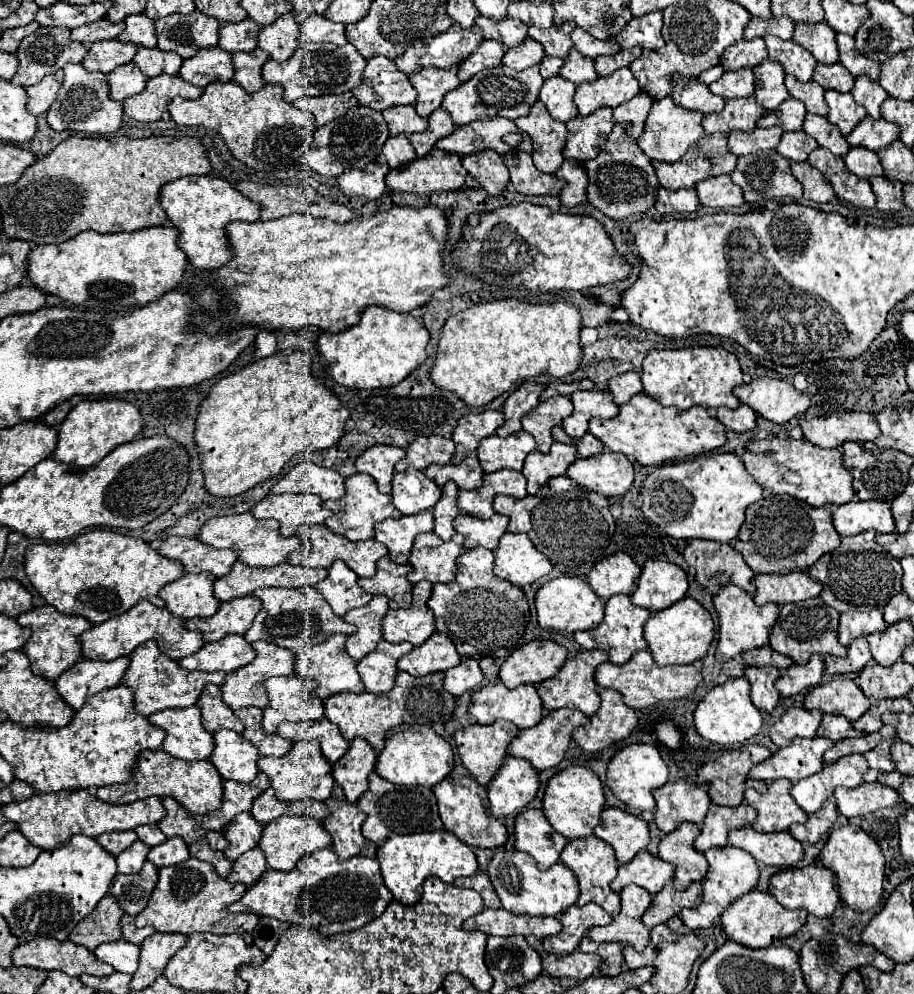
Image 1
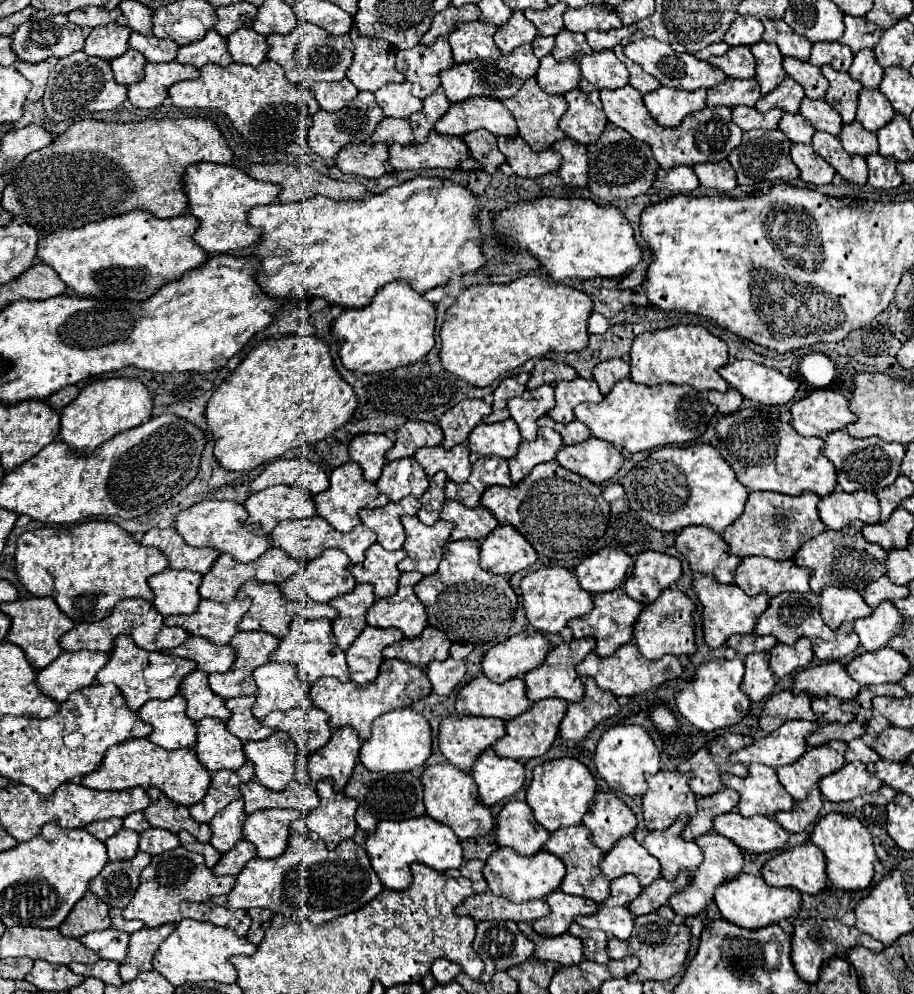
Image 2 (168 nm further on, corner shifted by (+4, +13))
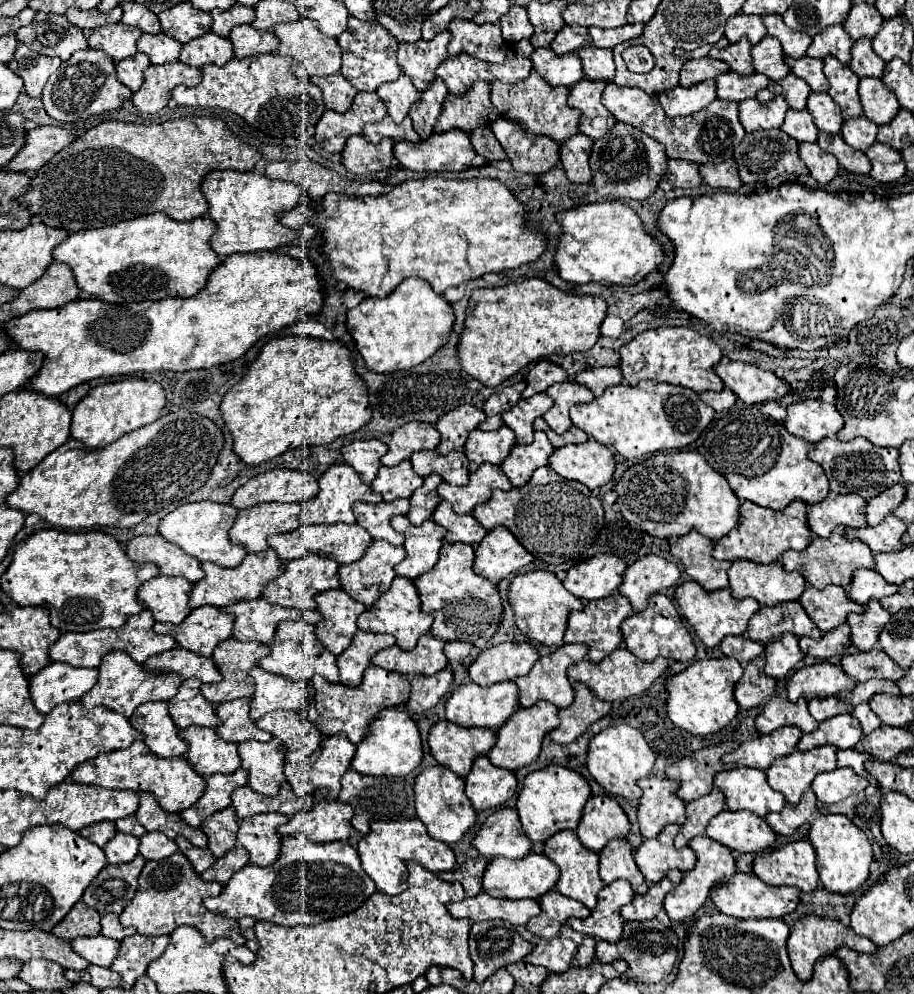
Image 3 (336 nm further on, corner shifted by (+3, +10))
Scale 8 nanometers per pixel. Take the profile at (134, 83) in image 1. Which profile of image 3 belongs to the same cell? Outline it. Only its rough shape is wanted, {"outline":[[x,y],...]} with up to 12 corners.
{"outline":[[145,53],[117,63],[117,79],[131,91],[143,85],[151,65]]}

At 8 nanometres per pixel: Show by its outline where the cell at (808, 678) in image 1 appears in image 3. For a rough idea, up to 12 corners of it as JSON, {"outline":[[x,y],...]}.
{"outline":[[787,633],[765,645],[765,671],[787,677],[805,657],[799,637]]}

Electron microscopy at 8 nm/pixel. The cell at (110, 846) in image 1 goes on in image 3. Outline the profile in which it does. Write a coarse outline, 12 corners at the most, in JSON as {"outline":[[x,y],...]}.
{"outline":[[113,821],[81,829],[81,837],[103,847],[117,833]]}

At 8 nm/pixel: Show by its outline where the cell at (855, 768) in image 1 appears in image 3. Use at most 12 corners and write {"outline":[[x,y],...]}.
{"outline":[[837,747],[793,751],[767,769],[769,785],[799,803]]}

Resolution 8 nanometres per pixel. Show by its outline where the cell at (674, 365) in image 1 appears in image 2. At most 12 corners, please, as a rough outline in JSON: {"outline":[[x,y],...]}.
{"outline":[[702,326],[644,332],[630,378],[726,392],[728,346]]}

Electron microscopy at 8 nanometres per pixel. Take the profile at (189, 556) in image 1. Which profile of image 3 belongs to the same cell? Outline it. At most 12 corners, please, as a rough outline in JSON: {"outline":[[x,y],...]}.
{"outline":[[161,535],[133,537],[127,555],[163,575],[203,579],[201,563]]}

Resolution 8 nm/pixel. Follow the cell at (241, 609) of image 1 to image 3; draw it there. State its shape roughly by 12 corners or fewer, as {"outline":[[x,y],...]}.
{"outline":[[193,609],[179,625],[155,623],[183,649],[211,657],[231,637],[231,613]]}

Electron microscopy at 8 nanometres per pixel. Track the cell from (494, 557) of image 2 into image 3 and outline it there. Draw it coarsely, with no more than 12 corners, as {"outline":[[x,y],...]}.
{"outline":[[505,527],[489,531],[475,573],[493,585],[533,561]]}

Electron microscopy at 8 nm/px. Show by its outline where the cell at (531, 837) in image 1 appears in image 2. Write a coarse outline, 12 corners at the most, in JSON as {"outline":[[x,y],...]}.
{"outline":[[526,802],[496,816],[498,846],[522,856],[540,852],[542,830]]}

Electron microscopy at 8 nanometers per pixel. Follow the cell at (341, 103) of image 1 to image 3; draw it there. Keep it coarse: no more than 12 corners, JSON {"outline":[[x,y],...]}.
{"outline":[[339,73],[311,77],[325,107],[345,113],[357,95]]}

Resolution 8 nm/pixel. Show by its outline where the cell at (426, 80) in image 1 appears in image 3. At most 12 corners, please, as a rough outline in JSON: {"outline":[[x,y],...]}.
{"outline":[[449,31],[403,43],[397,63],[417,91],[435,81],[447,59]]}

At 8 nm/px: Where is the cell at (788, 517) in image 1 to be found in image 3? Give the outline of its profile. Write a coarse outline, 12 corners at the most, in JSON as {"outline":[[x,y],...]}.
{"outline":[[743,501],[713,557],[779,561],[807,547],[807,503],[783,511]]}

